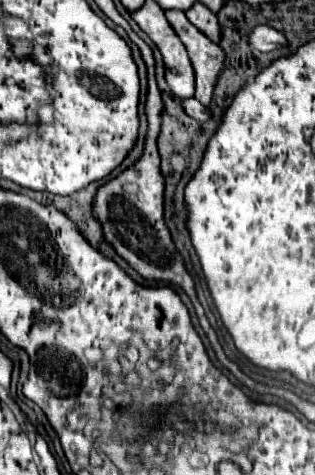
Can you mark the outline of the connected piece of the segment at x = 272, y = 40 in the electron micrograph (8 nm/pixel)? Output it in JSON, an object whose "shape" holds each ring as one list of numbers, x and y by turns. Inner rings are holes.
{"shape":[[258,26,258,28,254,28,254,32,250,36,250,42,260,52,272,52,272,50,282,48,282,46,288,44,286,36,282,32,278,32,278,30,270,28,270,26]]}

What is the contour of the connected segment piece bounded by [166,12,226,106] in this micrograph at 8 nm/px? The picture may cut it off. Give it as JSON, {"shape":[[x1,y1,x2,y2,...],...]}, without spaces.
{"shape":[[166,12,166,18,170,18,172,28,178,32,180,40,186,44,190,52,190,60,196,70,196,94,194,98,200,100,204,106,210,104,214,86,224,72,224,50,206,38,188,18,184,12]]}

